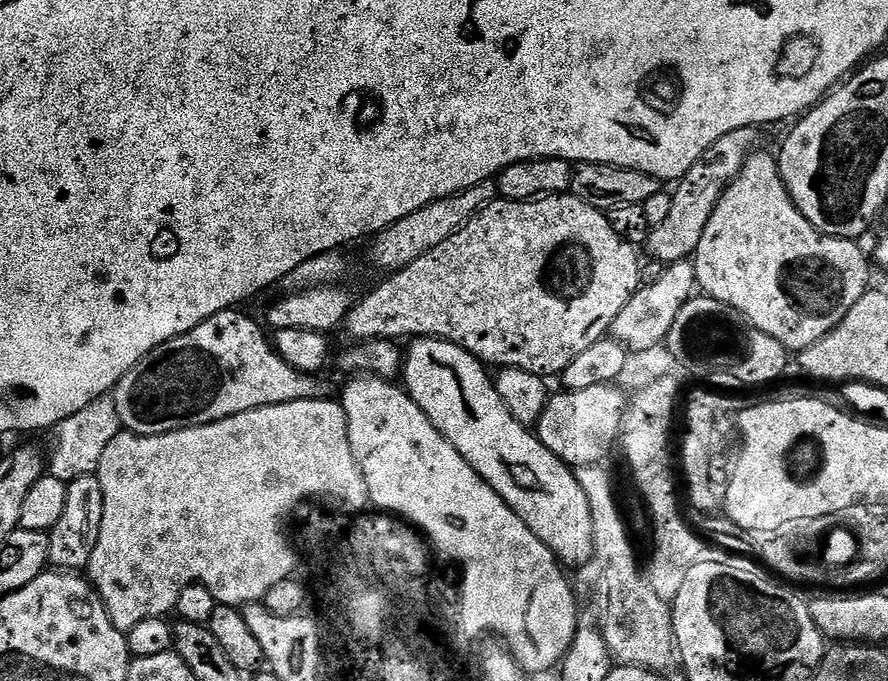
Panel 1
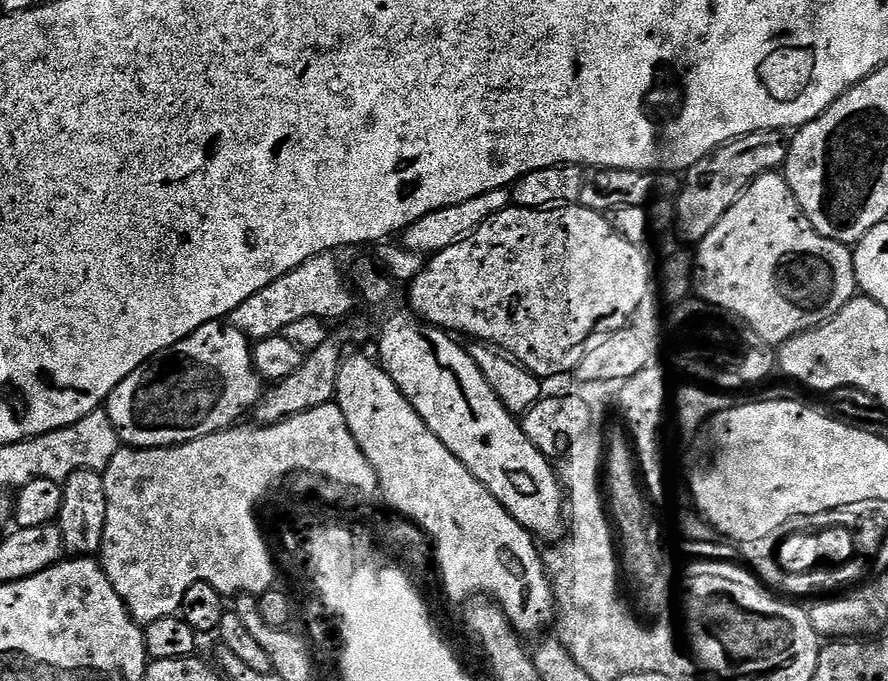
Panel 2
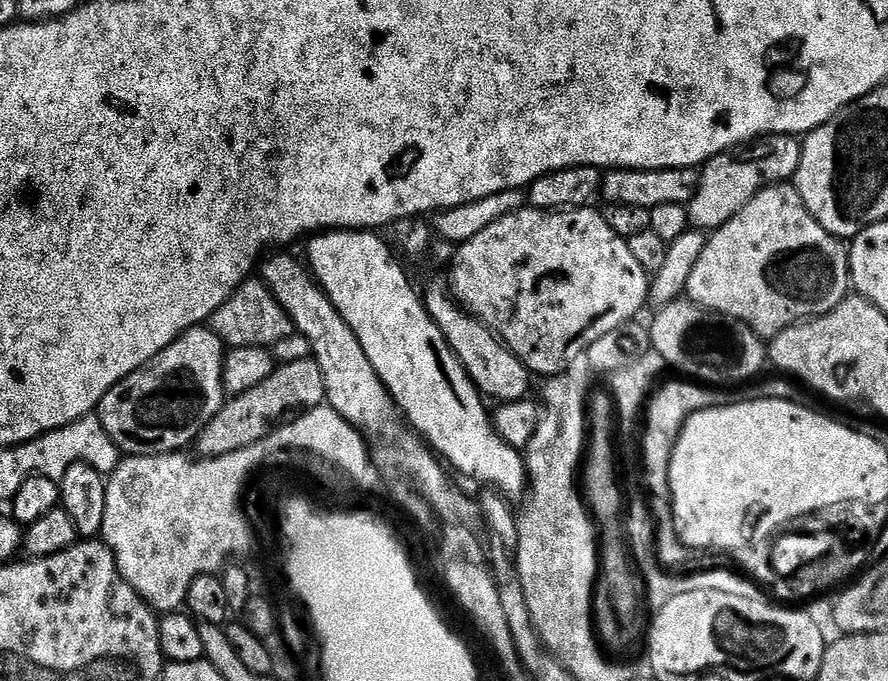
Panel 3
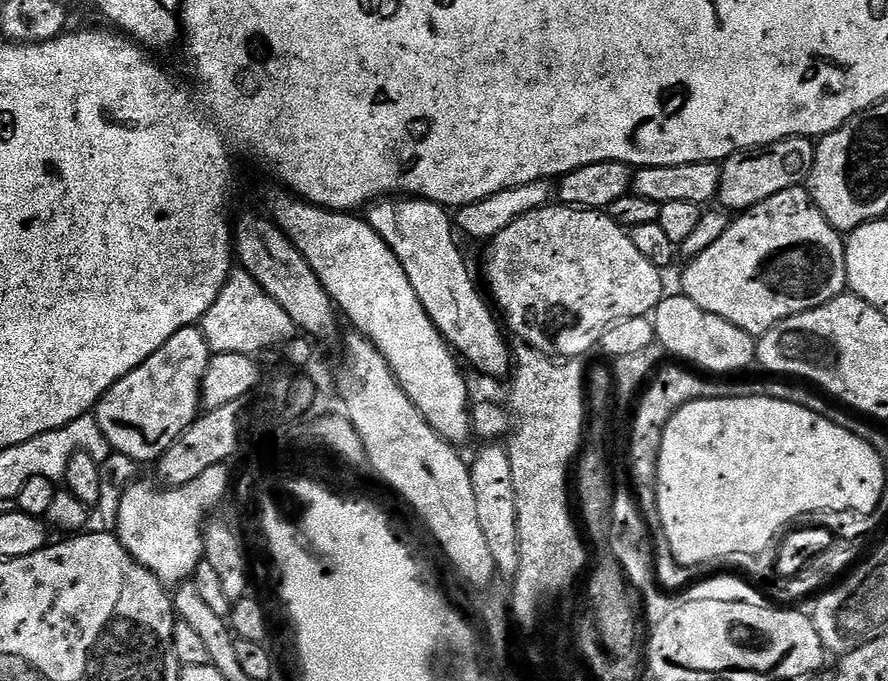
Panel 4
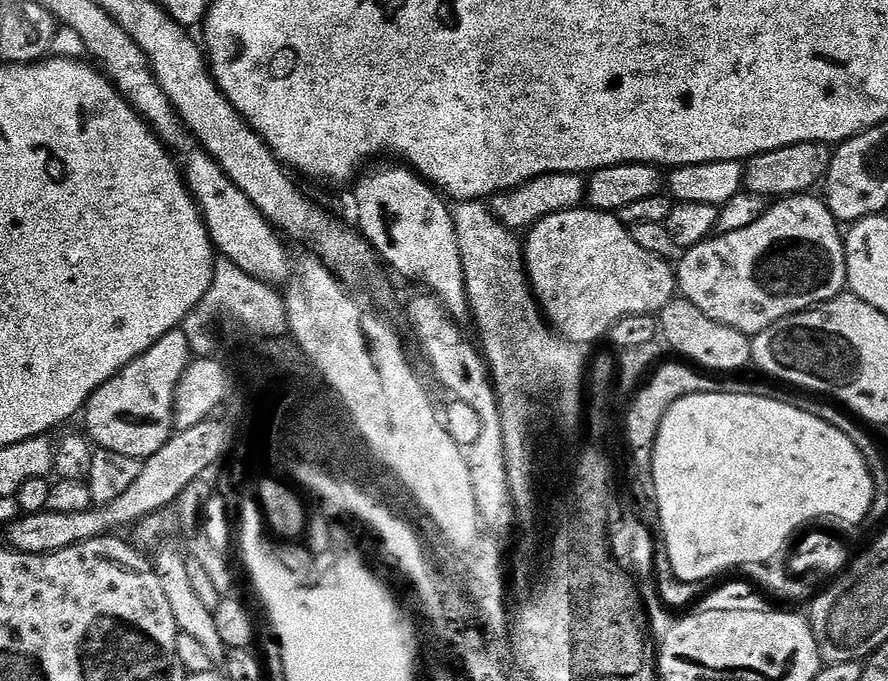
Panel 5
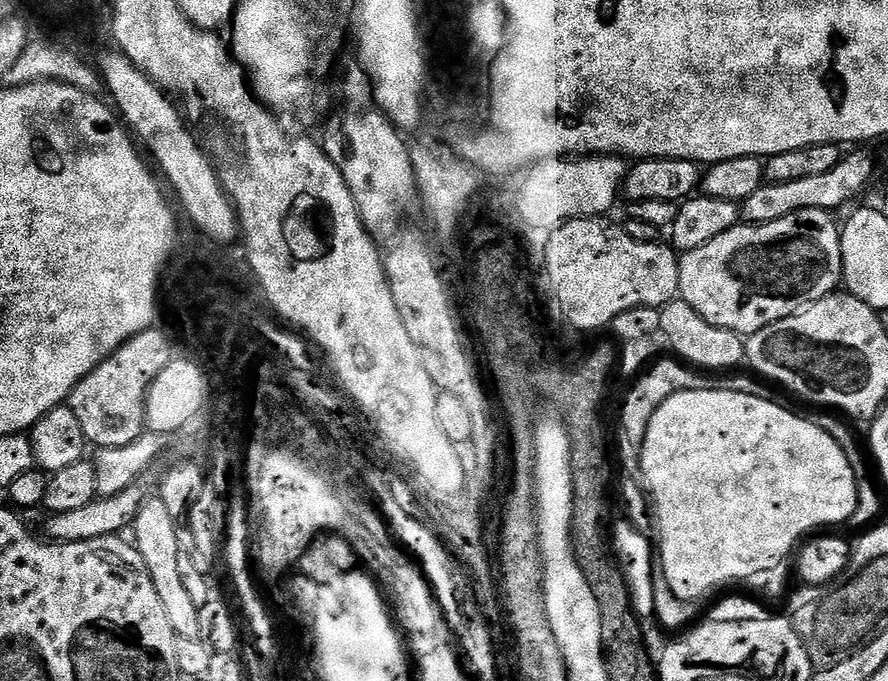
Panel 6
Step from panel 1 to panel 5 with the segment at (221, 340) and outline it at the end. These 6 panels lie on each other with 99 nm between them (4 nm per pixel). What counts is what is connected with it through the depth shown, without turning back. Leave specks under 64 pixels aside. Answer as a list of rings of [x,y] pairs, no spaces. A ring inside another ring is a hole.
[[[167,332],[150,350],[134,357],[119,374],[110,378],[88,399],[82,409],[91,443],[114,454],[126,454],[141,462],[158,454],[174,431],[176,387],[194,359],[186,334]]]

